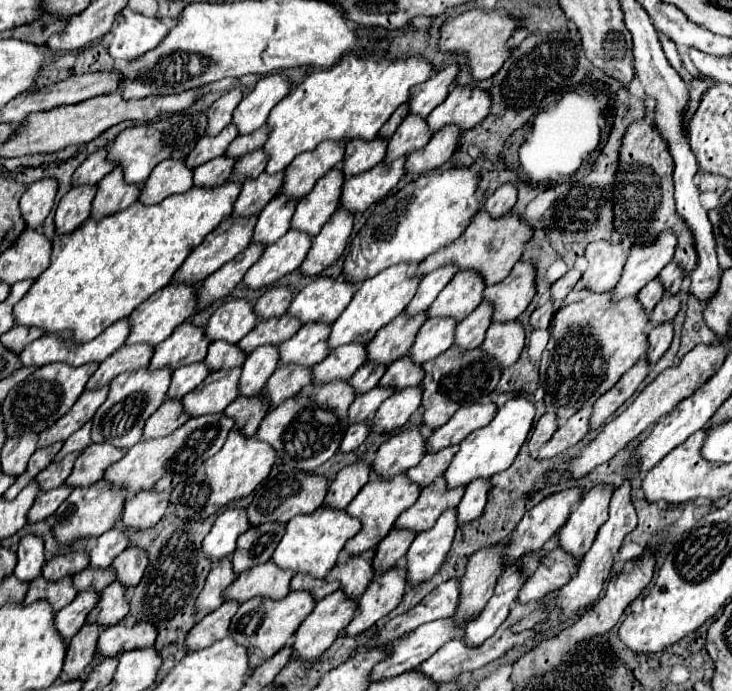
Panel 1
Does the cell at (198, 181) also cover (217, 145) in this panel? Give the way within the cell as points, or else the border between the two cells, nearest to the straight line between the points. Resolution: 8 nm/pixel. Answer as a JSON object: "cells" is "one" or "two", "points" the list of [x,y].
{"cells":"two","points":[[193,170],[208,163],[211,159],[222,157],[225,154]]}

